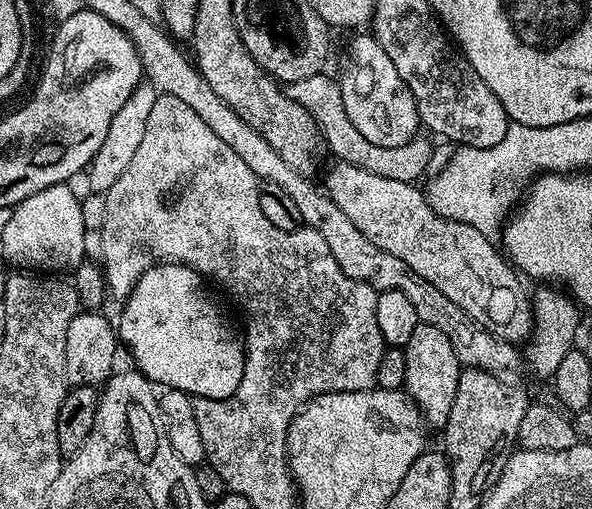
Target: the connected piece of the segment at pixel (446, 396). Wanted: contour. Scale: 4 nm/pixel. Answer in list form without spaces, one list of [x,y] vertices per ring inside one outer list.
[[[421,322],[416,326],[410,341],[402,350],[406,357],[403,390],[416,404],[423,422],[429,428],[442,429],[450,417],[450,405],[454,401],[454,393],[458,389],[462,370],[458,357],[454,357],[454,349],[449,339],[441,331],[434,329],[434,325]]]

